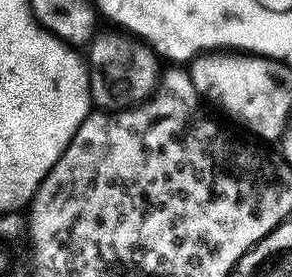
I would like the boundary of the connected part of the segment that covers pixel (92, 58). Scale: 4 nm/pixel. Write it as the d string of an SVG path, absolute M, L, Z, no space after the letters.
M120 29L108 30L112 31L101 30L86 48L92 102L102 111L125 111L152 96L160 81L162 63L144 40Z

